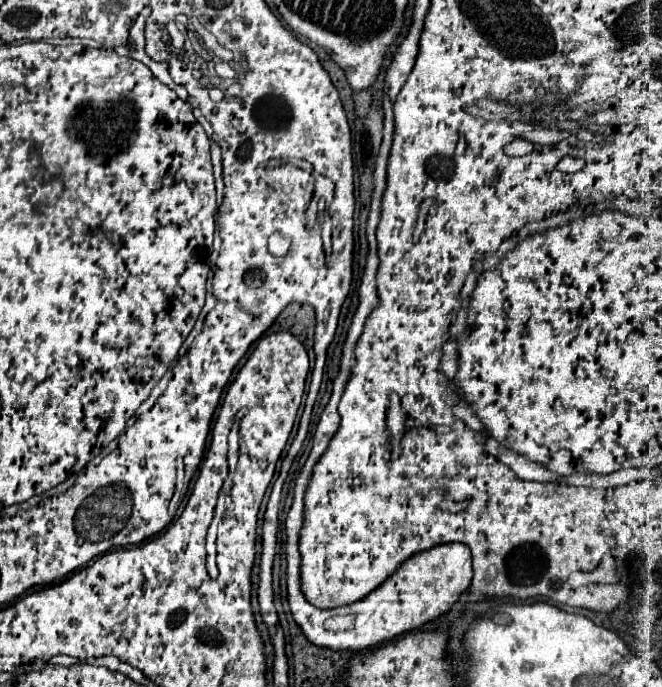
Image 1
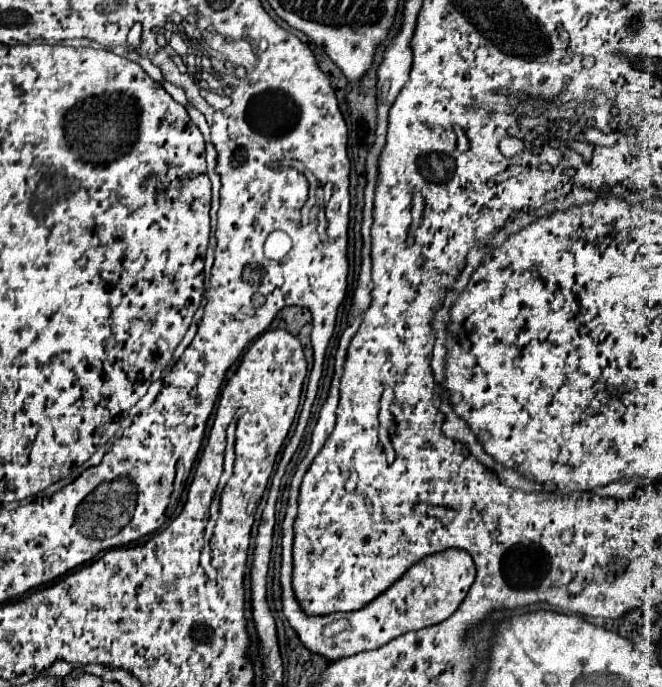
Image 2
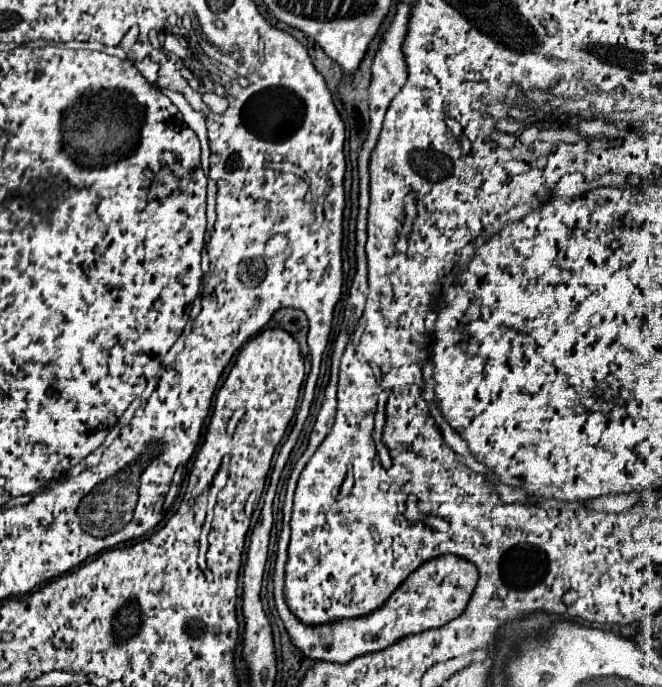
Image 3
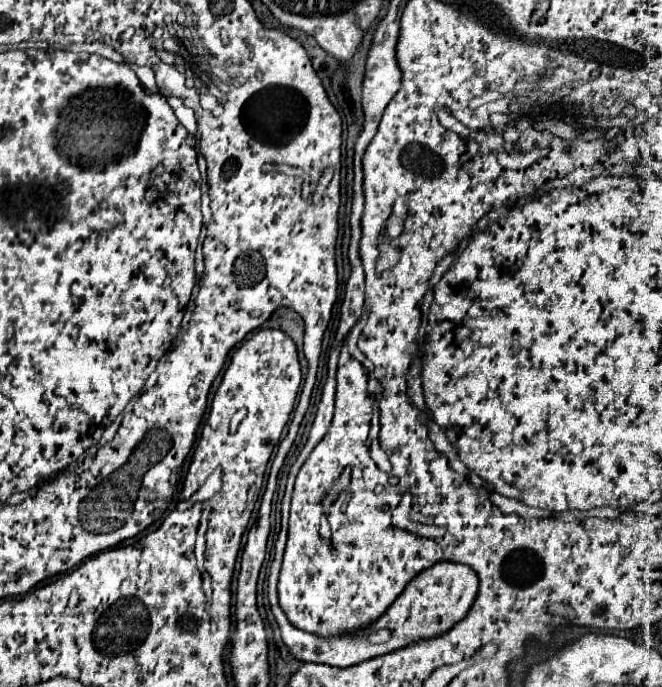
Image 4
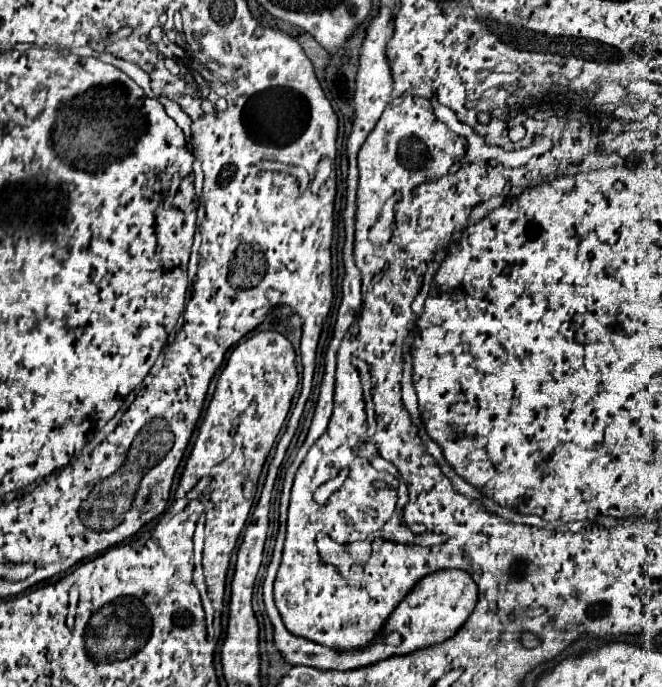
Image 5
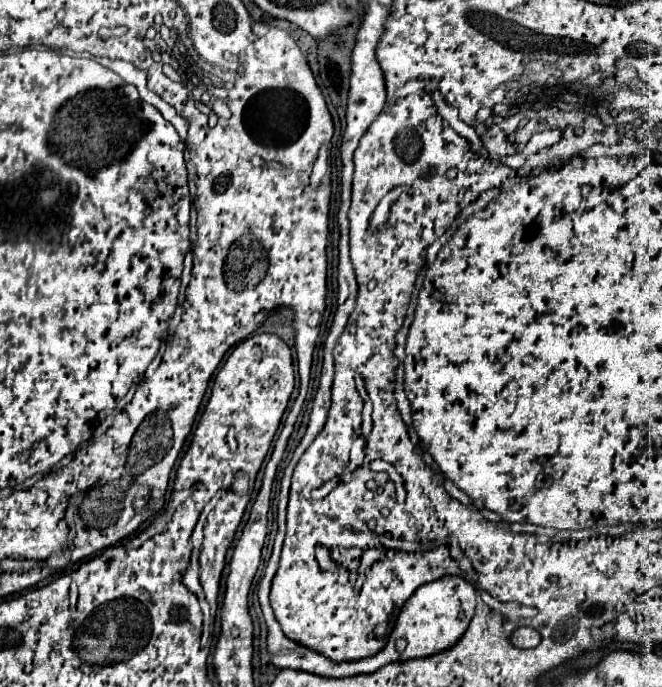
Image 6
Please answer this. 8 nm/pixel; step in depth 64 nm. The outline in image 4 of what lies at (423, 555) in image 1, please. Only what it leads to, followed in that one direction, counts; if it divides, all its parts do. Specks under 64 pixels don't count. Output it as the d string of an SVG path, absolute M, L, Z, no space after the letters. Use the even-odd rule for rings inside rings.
M436 562L434 566L422 570L416 578L412 578L412 582L408 582L408 586L392 602L392 606L374 624L364 628L364 632L376 632L376 656L382 656L410 642L432 638L452 628L452 624L466 616L472 600L476 598L476 592L478 576L470 566Z

